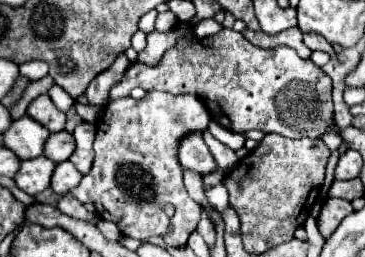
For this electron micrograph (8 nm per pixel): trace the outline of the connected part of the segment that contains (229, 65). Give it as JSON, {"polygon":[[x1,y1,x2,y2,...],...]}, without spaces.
{"polygon":[[221,29,221,33,213,37,199,39,195,47,189,47,187,51,170,49,153,67,132,63,125,71,125,77,111,87,109,99,129,97,135,87,175,95,193,93,207,103,217,103,207,105,211,119,235,133,259,129,263,133,279,133,291,139,321,139,327,129,335,125,331,77,323,73,321,67,313,61,301,59,291,47,259,49,233,29]]}

